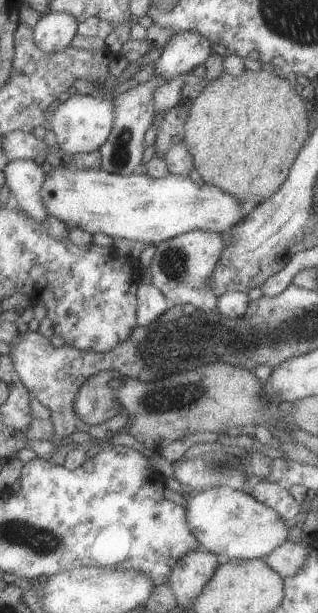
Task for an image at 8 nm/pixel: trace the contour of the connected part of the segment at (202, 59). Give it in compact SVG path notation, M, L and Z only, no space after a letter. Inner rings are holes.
M181 31L173 36L162 56L155 62L155 75L168 82L183 73L191 74L195 67L205 65L217 50L203 33Z

